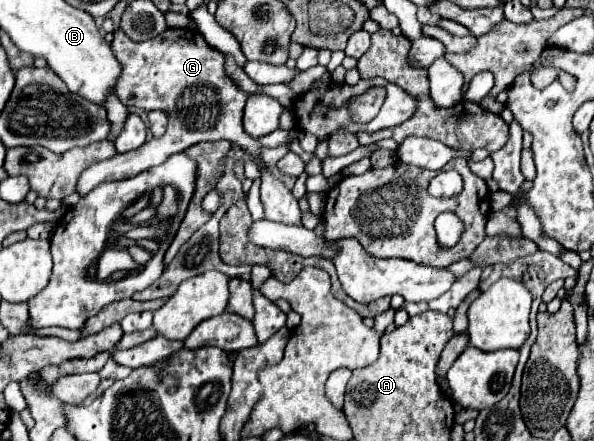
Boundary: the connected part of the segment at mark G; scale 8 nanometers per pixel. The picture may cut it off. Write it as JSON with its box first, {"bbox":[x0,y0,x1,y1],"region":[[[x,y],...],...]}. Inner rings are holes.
{"bbox":[76,31,300,225],"region":[[[124,31],[114,33],[112,51],[116,59],[122,65],[122,77],[116,85],[116,95],[126,107],[142,107],[146,111],[160,109],[168,115],[168,129],[166,135],[160,139],[146,141],[138,151],[118,153],[112,159],[100,161],[86,169],[78,179],[76,193],[84,197],[90,193],[96,185],[106,181],[122,181],[130,179],[150,167],[156,167],[164,163],[170,155],[182,153],[188,147],[202,143],[202,141],[220,141],[226,139],[234,145],[238,145],[250,159],[254,159],[260,167],[260,179],[262,189],[260,197],[264,203],[264,213],[268,221],[288,223],[288,225],[300,225],[300,207],[294,199],[292,191],[276,179],[270,169],[262,163],[260,153],[262,145],[258,139],[250,137],[242,127],[242,109],[246,105],[248,95],[240,91],[224,73],[224,61],[222,53],[212,49],[204,37],[198,31],[180,31],[176,39],[166,39],[166,33],[160,33],[154,39],[148,41],[132,41],[126,37]]]}

